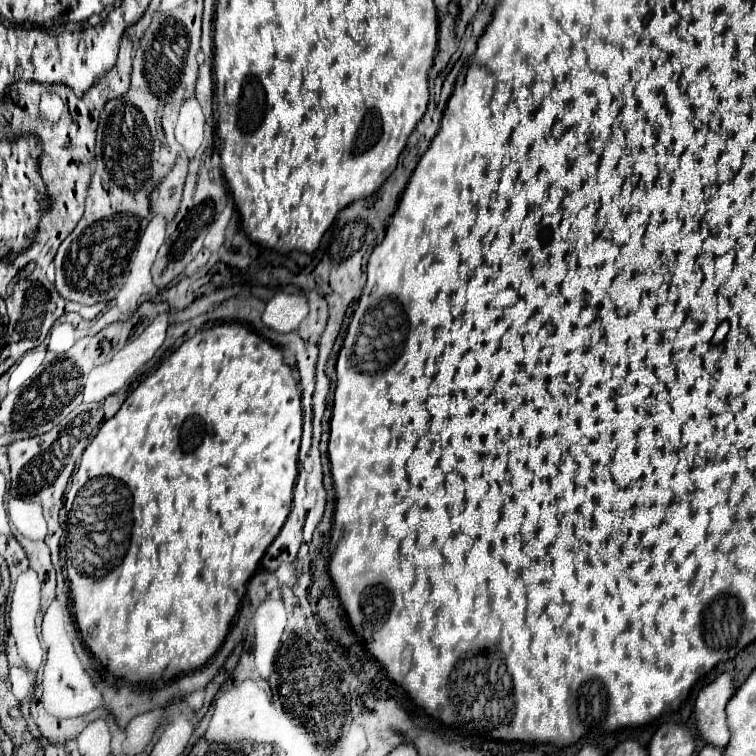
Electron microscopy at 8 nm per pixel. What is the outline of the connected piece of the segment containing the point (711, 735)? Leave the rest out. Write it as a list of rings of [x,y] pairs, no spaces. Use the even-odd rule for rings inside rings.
[[[721,674],[715,682],[705,686],[695,700],[695,718],[699,736],[717,748],[729,744],[729,728],[725,720],[725,706],[735,688],[727,674]]]

